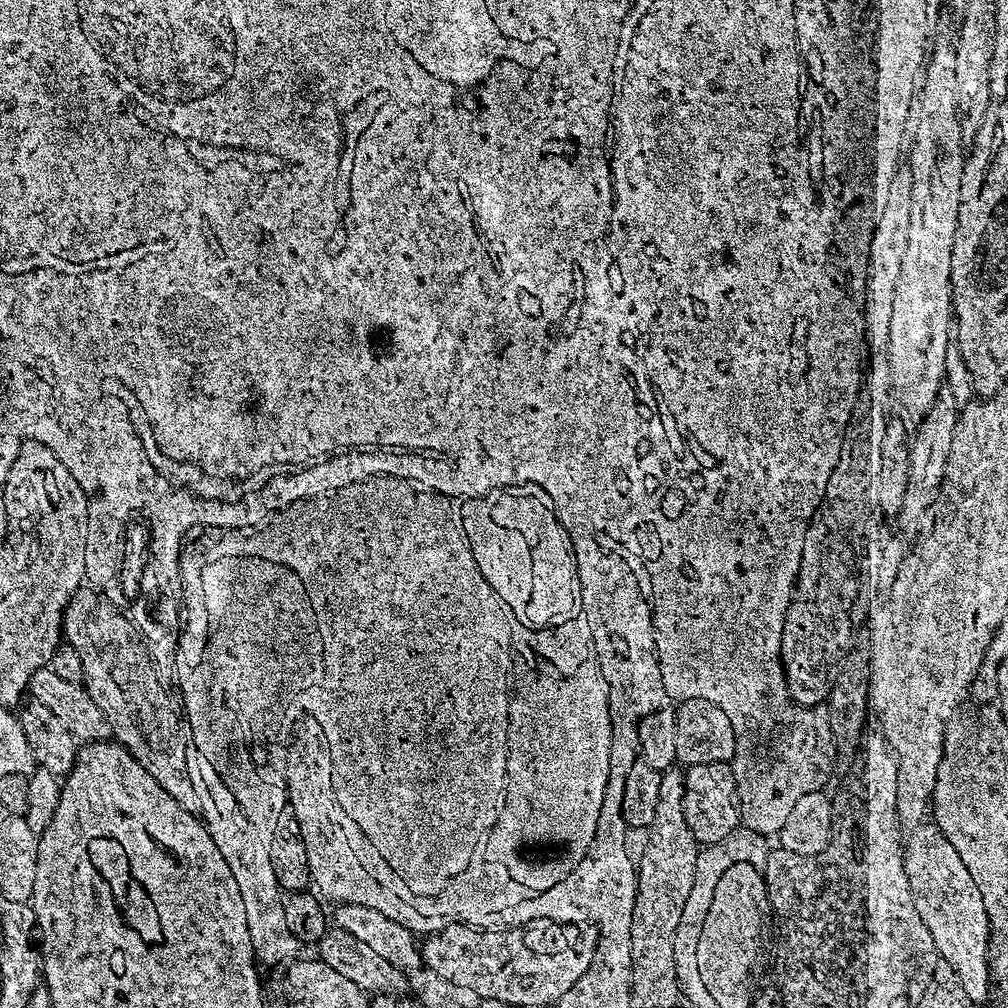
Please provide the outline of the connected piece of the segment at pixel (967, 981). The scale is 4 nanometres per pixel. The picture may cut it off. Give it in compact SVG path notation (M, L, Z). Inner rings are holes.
M924 822L916 826L912 840L905 839L902 847L909 877L916 877L919 864L924 871L920 881L917 879L912 885L912 897L918 915L922 917L922 922L926 922L926 930L930 930L930 938L934 938L936 953L959 977L962 988L969 992L970 998L983 1001L984 991L990 988L986 967L989 927L984 895L978 890L970 870L966 870L962 858L958 858L958 850L950 846L946 834L942 834L935 823Z

